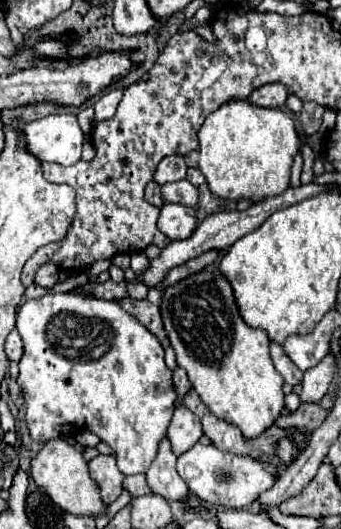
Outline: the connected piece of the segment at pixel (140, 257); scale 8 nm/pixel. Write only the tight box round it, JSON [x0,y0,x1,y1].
[130,252,149,274]

